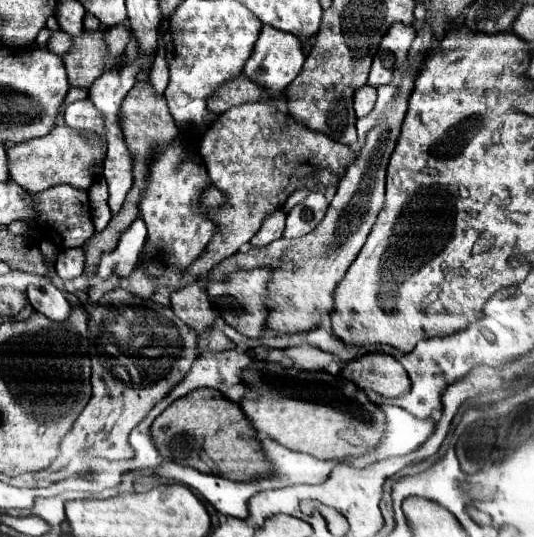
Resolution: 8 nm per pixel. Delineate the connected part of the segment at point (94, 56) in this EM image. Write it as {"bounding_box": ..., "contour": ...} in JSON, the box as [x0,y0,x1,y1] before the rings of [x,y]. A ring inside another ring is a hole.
{"bounding_box":[62,30,106,88],"contour":[[[104,30],[82,32],[82,36],[72,38],[72,50],[62,56],[70,86],[90,88],[92,82],[102,74],[106,48],[104,48]]]}

